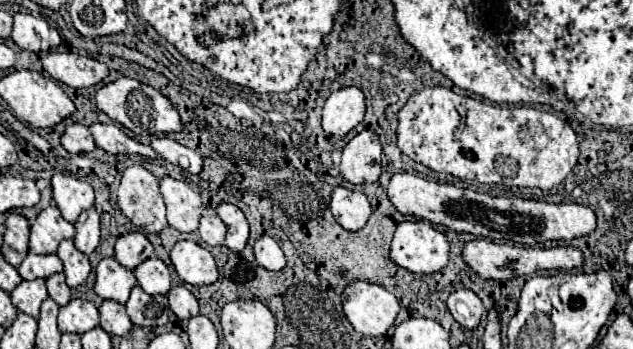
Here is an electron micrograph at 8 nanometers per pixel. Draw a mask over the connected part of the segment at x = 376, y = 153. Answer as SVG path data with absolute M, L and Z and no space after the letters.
M362 131L342 151L340 175L354 185L374 183L382 171L382 147L374 131Z

